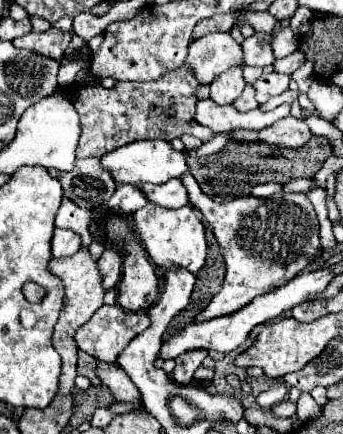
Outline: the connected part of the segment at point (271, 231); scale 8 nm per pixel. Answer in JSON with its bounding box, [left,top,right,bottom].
[181,174,321,322]

